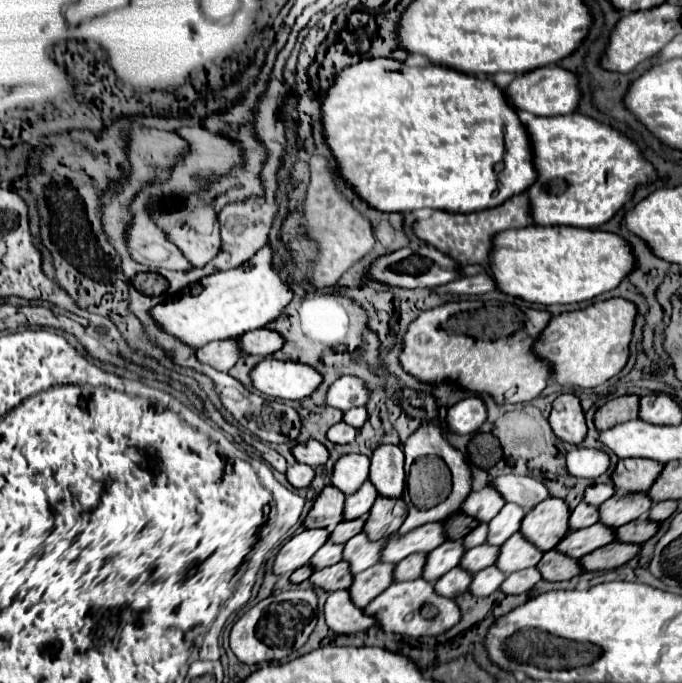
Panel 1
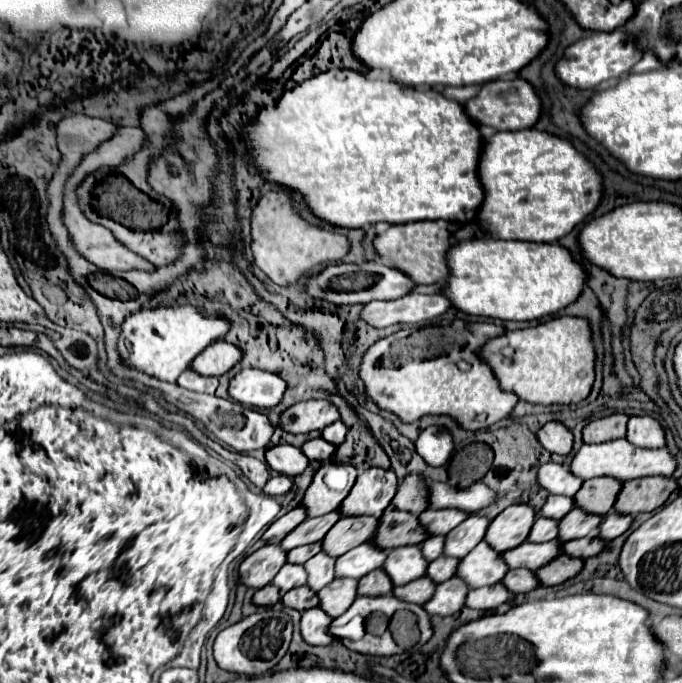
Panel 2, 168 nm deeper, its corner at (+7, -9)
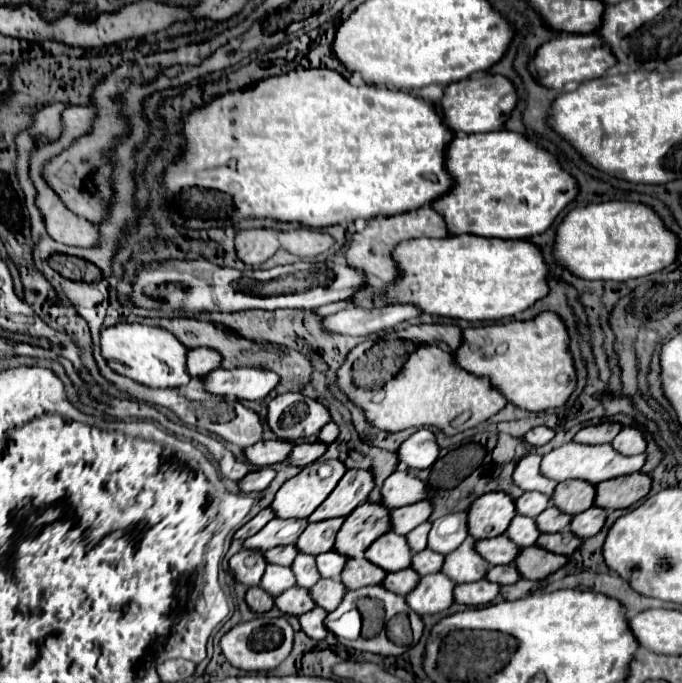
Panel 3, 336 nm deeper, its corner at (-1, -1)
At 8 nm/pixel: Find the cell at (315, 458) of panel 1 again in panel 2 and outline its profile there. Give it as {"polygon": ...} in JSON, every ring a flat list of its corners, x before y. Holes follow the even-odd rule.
{"polygon":[[276,445,266,451,266,463,278,473,296,477,306,471,308,457,302,453,302,449,294,445]]}

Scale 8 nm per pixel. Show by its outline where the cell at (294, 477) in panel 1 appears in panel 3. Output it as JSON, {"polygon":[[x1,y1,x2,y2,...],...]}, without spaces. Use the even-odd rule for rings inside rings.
{"polygon":[[268,467,250,471,246,477,242,477,238,481,238,489,244,493,254,493,254,491,262,491,268,487,268,483,274,479,274,471]]}

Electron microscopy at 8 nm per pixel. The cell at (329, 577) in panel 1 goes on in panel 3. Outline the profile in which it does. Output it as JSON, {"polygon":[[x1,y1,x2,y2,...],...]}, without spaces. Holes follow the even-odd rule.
{"polygon":[[292,587,292,589,284,591,280,597,274,599,274,603,284,615,296,615,296,617,300,617,302,613,312,611,316,607,310,593,300,587]]}

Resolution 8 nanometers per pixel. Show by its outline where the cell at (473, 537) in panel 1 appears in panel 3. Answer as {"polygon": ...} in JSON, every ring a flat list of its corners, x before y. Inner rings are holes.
{"polygon":[[422,523,418,527,414,527,410,533,406,533,406,541,410,545,410,551,412,553,418,553,422,549,426,549,426,537,428,537,428,529,430,529,430,523]]}

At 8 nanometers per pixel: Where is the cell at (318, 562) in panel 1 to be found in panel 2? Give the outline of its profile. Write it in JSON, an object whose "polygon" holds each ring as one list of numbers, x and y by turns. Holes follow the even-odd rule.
{"polygon":[[288,563,284,565,284,569,280,569,280,573,272,579,274,585,280,587,282,593,294,589,294,587,300,587,304,585,308,579,308,573,304,569,304,565,294,565,294,563]]}

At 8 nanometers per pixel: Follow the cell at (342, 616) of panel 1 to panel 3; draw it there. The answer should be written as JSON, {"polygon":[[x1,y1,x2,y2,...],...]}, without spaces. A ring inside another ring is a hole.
{"polygon":[[314,607,312,611,304,613,304,615,300,617,302,631,304,631,308,637,316,639,316,641,324,639,324,637,328,635,328,631,326,631,326,627,324,627,324,623,322,623,324,617,326,617,326,611,320,609,320,607]]}

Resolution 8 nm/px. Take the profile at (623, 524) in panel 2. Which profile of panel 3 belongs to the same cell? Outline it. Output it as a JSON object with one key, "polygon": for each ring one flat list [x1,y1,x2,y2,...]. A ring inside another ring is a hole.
{"polygon":[[590,507,590,509,586,509,586,511,582,511,582,513,578,513,578,515,572,517,570,531,576,537,580,537,580,539,594,537,602,529,606,513,608,513,606,509,594,509,594,507]]}

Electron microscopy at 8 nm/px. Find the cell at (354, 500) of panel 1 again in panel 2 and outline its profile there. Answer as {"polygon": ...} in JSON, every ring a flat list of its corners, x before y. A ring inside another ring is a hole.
{"polygon":[[340,509,328,513,328,515,320,515,320,517,312,517,308,521,304,521,304,525,300,525,300,529,292,531,280,545,284,545,284,549,294,549,300,545,308,545,308,543,316,543,322,541,326,537,326,533,342,519,344,515,340,513]]}

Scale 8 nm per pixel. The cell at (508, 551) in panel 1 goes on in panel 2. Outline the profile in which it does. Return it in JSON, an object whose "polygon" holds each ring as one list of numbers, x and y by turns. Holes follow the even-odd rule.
{"polygon":[[482,541,472,553,468,553,468,557,460,561,458,577,468,581,468,585,476,589,500,583,508,571,510,567,504,561,502,553,498,553,486,541]]}

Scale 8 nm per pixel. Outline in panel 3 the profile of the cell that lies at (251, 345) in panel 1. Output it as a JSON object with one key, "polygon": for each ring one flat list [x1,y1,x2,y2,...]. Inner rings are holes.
{"polygon":[[192,349,186,355,186,371,190,377,202,377,216,367,220,367,220,355,212,353,212,349]]}

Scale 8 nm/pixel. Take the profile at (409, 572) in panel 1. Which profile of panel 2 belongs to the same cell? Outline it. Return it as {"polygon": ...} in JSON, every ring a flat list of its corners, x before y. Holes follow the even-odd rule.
{"polygon":[[376,569,360,579,358,595,388,595,394,589,392,579,384,569]]}

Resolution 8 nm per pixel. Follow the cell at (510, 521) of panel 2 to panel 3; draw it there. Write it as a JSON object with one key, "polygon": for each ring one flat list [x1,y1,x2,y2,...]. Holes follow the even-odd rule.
{"polygon":[[484,493,468,507,468,535,474,539,498,537,516,515,512,497,506,493]]}

